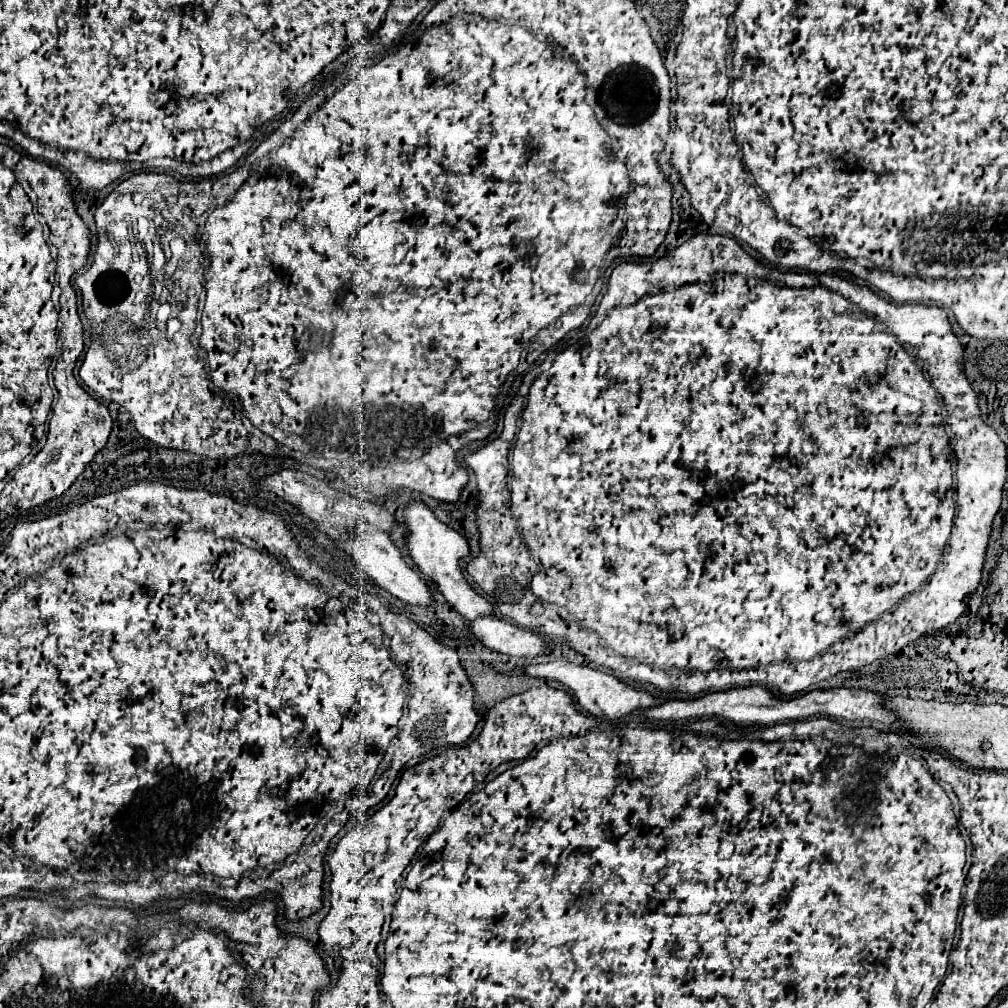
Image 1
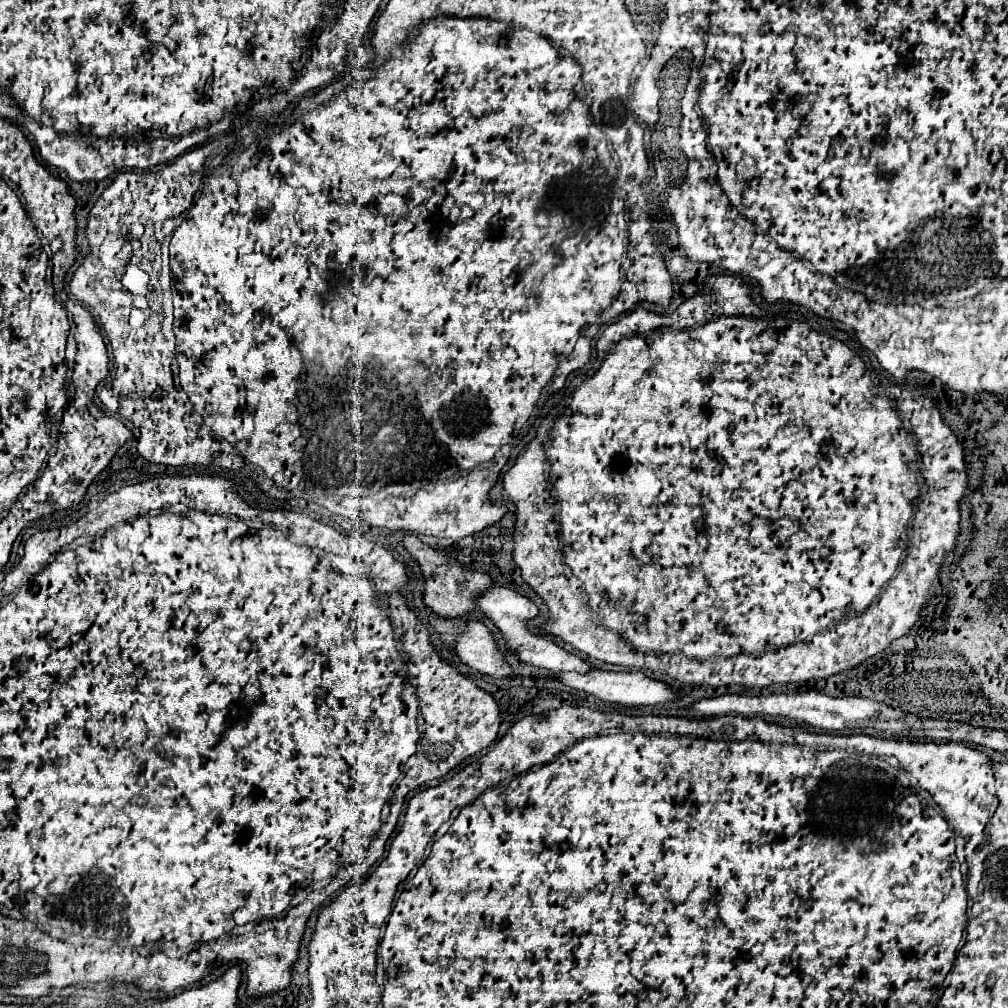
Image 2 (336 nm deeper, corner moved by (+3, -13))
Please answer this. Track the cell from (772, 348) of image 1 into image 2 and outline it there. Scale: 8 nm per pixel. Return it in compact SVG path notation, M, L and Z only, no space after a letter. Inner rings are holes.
M710 277L710 279L706 281L706 285L710 285L710 291L708 291L708 293L700 293L698 297L688 299L686 303L682 303L682 305L680 305L672 315L668 315L668 317L656 315L656 313L646 311L646 309L636 309L636 311L628 313L626 317L622 317L618 323L610 325L610 327L604 331L604 335L602 335L600 341L596 343L598 351L608 351L608 347L610 347L612 343L616 343L616 341L620 341L620 339L622 339L622 341L612 347L612 351L610 351L608 357L604 359L604 363L602 363L602 367L598 369L598 373L596 373L594 377L590 377L588 381L584 381L584 383L576 389L570 407L568 407L568 409L564 411L564 415L554 423L554 427L552 427L552 431L550 431L550 433L554 435L554 439L545 442L545 440L552 438L550 434L547 435L547 422L545 417L537 428L537 436L528 444L524 452L518 456L514 466L504 475L504 491L508 493L508 497L510 497L512 501L516 501L516 507L518 507L518 513L516 513L516 531L514 531L514 561L516 561L516 565L518 565L520 571L522 571L522 579L524 579L528 585L534 585L534 591L544 599L544 603L548 605L548 609L550 609L550 613L552 613L552 621L544 627L544 631L550 633L550 635L554 635L554 637L560 637L564 643L572 645L576 651L588 655L590 659L596 657L596 659L602 659L602 661L608 661L608 663L626 665L626 667L638 667L638 669L646 669L646 671L658 673L658 655L656 655L656 653L664 653L664 655L666 655L666 653L682 653L682 655L694 657L694 659L718 659L718 657L728 657L728 659L722 659L722 661L716 661L716 663L708 663L708 665L706 665L704 661L690 661L690 659L680 657L680 655L668 655L666 659L662 657L662 661L660 661L660 671L662 671L662 673L668 673L670 677L676 677L680 683L708 683L708 685L716 685L716 687L728 686L732 685L732 683L742 683L742 685L746 685L746 687L754 687L754 685L766 687L778 683L807 683L810 680L824 679L824 677L830 677L830 675L834 675L834 673L852 669L852 667L856 667L858 663L862 663L864 659L868 659L868 657L872 657L872 655L884 651L894 639L906 635L906 633L912 629L912 625L918 621L920 609L922 609L924 601L928 599L928 589L930 589L930 585L938 579L938 569L940 569L940 565L942 565L942 559L944 559L946 551L952 551L952 549L954 549L956 539L958 539L958 529L960 529L960 527L958 527L958 521L960 521L960 507L958 507L958 503L960 503L960 499L962 499L962 495L964 495L964 491L966 491L966 467L964 467L964 453L962 453L964 449L962 449L962 445L956 441L956 437L954 437L954 433L948 429L948 425L942 421L942 415L940 415L936 403L932 401L932 397L926 395L926 393L930 393L929 387L920 386L916 389L898 389L898 395L894 395L898 413L902 415L902 419L910 421L910 425L912 425L910 431L908 431L908 429L904 429L904 425L902 425L902 421L900 421L896 409L892 407L892 401L888 399L886 390L880 389L880 387L874 387L872 377L870 377L870 373L866 371L866 365L862 363L860 355L854 353L848 345L844 345L842 341L830 337L830 335L826 335L826 333L810 331L810 329L806 327L806 323L796 321L796 319L786 319L786 321L784 321L784 319L766 319L768 313L766 313L764 309L760 309L758 305L754 305L754 301L752 301L752 297L750 297L750 287L744 285L742 279L738 279L738 277ZM696 301L700 301L700 303L696 305ZM696 307L698 307L698 313L694 315L696 319L692 319L692 313L696 311ZM724 311L728 311L728 315L736 315L736 317L722 317ZM646 315L648 315L648 323L646 323ZM742 315L744 315L744 317L742 317ZM716 317L720 317L720 319L716 319ZM750 317L758 317L758 319L750 319ZM712 319L716 319L716 321L712 321ZM692 321L700 321L700 323L696 323L696 325L702 325L702 327L686 329L686 327L692 327L692 325L690 325ZM704 321L710 321L710 323L704 325ZM662 325L664 325L664 327L668 325L670 329L682 329L682 331L652 331L652 333L644 333L644 331L650 331L650 329L660 329ZM636 333L642 333L642 335L636 335ZM630 335L634 335L634 337L630 337ZM624 337L628 337L628 339L624 339ZM910 433L912 433L912 435L910 435ZM912 437L914 437L914 439L912 439ZM914 441L916 441L916 443L914 443ZM916 447L918 447L918 451L916 451ZM918 453L920 453L920 471L918 471ZM920 473L922 473L922 477L924 477L926 487L920 491L920 497L918 497L918 477L920 477ZM552 483L554 483L556 501L554 501L554 493L552 493ZM916 497L918 497L918 503L916 503ZM664 501L666 501L666 503L664 503ZM556 503L558 503L560 513L558 513L558 509L556 509ZM914 503L916 503L916 509L914 509L914 515L912 515ZM556 513L558 513L558 521L560 521L560 535L558 535ZM910 517L912 517L912 525L908 527ZM716 523L720 523L720 525L716 525ZM908 531L910 531L910 537L908 537ZM560 537L562 537L562 549L560 549ZM714 539L718 539L718 541L714 541ZM908 539L910 539L910 541L908 541ZM906 543L908 543L908 553L906 553L906 557L904 557L904 561L902 561ZM822 551L824 551L824 555L822 555ZM562 557L564 557L564 559L562 559ZM564 561L566 561L566 565L564 565ZM900 561L902 561L902 565L900 565ZM898 565L900 565L900 569L898 569ZM568 567L570 567L572 571L570 571ZM896 569L898 569L898 571L896 571ZM572 573L584 583L588 597L586 597L586 593L584 593L584 587L582 587L578 581L572 581ZM894 573L896 573L896 577L892 577ZM890 579L892 579L892 581L890 581ZM886 581L888 581L888 585L884 587ZM882 587L884 587L884 593L880 593ZM878 593L880 593L880 597L878 597ZM876 597L878 597L878 601L876 601ZM588 599L590 599L592 609L590 609L590 605L588 605ZM872 601L874 601L874 603L872 603ZM870 603L872 603L872 605L870 605ZM864 609L866 609L866 611L864 611ZM862 611L864 611L864 613L862 613ZM594 613L596 613L596 615L594 615ZM852 615L860 615L860 617L852 617ZM596 617L598 617L600 623L596 621ZM846 617L850 617L850 619L848 619L848 621L842 621L842 619L846 619ZM602 625L604 625L606 629L604 629ZM832 625L834 625L834 627L832 627ZM828 627L832 627L832 629L828 629ZM610 629L612 629L612 631L610 631ZM822 629L826 629L826 631L822 631ZM818 631L820 631L820 633L818 633ZM816 633L818 633L818 635L816 635ZM812 635L816 635L816 637L812 637ZM810 637L812 637L812 639L810 639ZM804 639L810 639L810 641L804 641ZM796 641L800 641L800 643L796 643ZM792 643L796 643L796 645L792 645ZM632 645L634 645L634 649L640 649L640 651L656 651L656 653L640 653L640 651L634 651ZM784 645L788 645L788 647L784 647ZM778 647L780 647L780 649L778 649ZM764 651L768 651L768 653L764 653ZM790 651L792 651L792 653L790 653ZM738 653L740 653L740 655L738 655ZM746 653L750 653L750 655L746 655ZM732 655L736 655L736 657L732 657ZM788 655L792 655L792 657L788 657ZM782 663L784 663L784 665L782 665ZM750 673L752 673L752 679L750 679Z

